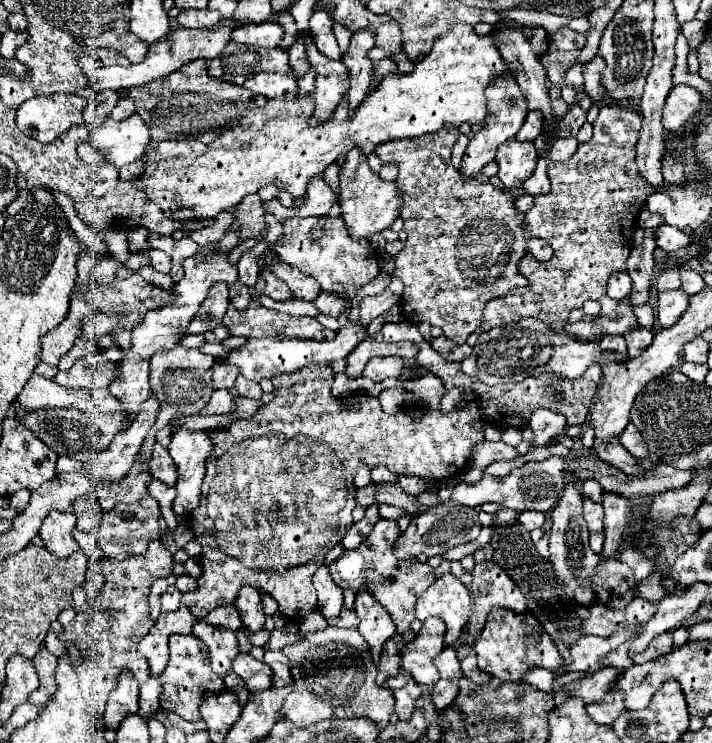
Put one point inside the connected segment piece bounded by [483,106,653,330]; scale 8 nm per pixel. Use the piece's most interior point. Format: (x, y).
(588, 218)

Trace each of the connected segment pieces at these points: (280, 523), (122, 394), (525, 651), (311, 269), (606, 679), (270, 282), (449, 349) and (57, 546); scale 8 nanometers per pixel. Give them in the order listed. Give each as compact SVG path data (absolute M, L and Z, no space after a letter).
M313 364L311 368L281 374L273 378L273 402L261 406L253 418L233 420L231 424L211 432L213 454L207 462L201 504L189 514L191 528L203 548L203 574L197 580L197 592L183 594L181 600L195 618L203 620L213 608L235 604L243 586L255 586L265 594L271 594L285 616L295 618L297 622L303 620L309 612L317 610L317 592L311 578L321 566L325 550L329 552L337 546L349 526L353 526L353 510L341 510L337 514L337 506L355 506L357 490L354 478L361 464L393 464L393 474L419 476L425 480L461 478L471 448L485 440L483 432L477 432L471 426L473 420L481 416L477 402L449 414L427 410L421 422L413 422L405 410L385 414L379 400L373 396L355 394L349 396L349 400L333 398L333 379L334 372L325 364Z
M211 248L205 252L197 252L195 256L191 256L183 262L183 268L185 268L185 278L171 288L175 294L175 302L167 304L165 308L147 312L143 322L133 328L133 332L131 332L133 346L129 350L123 350L125 360L117 364L119 378L115 382L111 382L111 386L107 388L125 406L125 410L123 410L127 416L125 426L129 426L129 422L141 412L143 402L151 396L151 388L149 388L149 360L151 360L151 356L157 352L163 352L163 350L171 350L177 344L177 340L183 338L189 322L195 318L197 308L201 306L203 298L207 298L207 292L213 284L237 282L237 266L229 262L227 250Z
M493 610L487 616L485 628L479 634L475 644L479 670L499 678L501 682L519 682L531 668L547 668L557 672L563 666L563 658L557 652L551 636L543 630L541 622L531 612L511 612L511 610Z
M295 216L295 218L287 220L285 222L285 236L273 246L273 250L287 264L299 268L307 276L313 276L321 284L323 292L337 294L345 300L351 300L363 284L367 284L379 276L379 272L381 272L379 252L375 252L371 248L369 240L351 238L345 228L345 222L341 218L327 218L323 238L313 240L311 228L315 222L317 222L317 218L313 218L313 216L309 216L309 218Z
M605 668L605 670L597 670L593 672L593 676L585 676L579 680L579 684L567 684L561 690L569 694L569 698L581 698L585 704L597 702L601 700L605 694L609 694L609 686L613 684L615 676L619 674L619 670L615 668Z
M265 258L265 264L261 266L261 278L265 280L265 294L277 302L285 302L285 300L291 300L293 294L287 286L283 286L283 280L281 278L275 278L269 270L269 258Z
M439 336L439 338L433 338L431 340L431 346L433 350L437 350L445 360L449 362L463 362L469 354L471 354L471 346L469 344L455 344L451 342L449 338L445 336Z
M51 512L45 522L41 524L39 536L45 542L45 548L57 556L57 558L69 558L73 552L79 550L77 542L71 536L71 530L75 528L75 516L73 512Z

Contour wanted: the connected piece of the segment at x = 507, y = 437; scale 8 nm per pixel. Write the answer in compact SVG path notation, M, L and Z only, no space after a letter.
M507 428L507 430L503 430L501 440L516 448L522 442L522 435L517 429Z

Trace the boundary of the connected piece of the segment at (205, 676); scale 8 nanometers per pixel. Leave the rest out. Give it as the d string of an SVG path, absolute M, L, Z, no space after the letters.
M173 634L173 638L169 638L169 650L171 650L169 664L167 664L165 672L161 674L163 692L159 696L159 704L167 712L175 712L189 722L197 722L197 720L201 720L199 706L203 702L203 696L209 692L225 690L223 678L213 674L213 670L209 666L209 652L205 650L205 644L199 638L195 638L193 634L189 634L189 636Z

